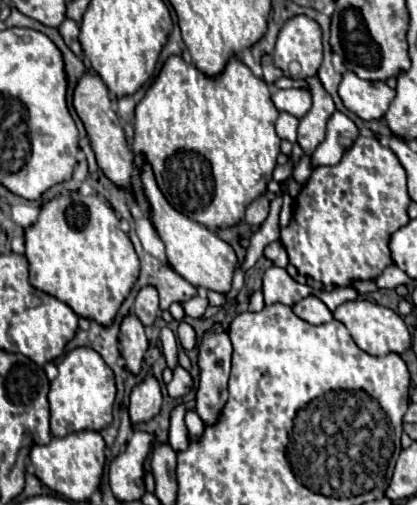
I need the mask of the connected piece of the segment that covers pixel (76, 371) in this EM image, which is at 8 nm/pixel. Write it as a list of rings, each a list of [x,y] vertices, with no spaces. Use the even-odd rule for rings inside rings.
[[[76,347],[58,363],[58,377],[50,383],[50,431],[54,437],[64,437],[72,431],[100,431],[112,421],[112,403],[116,397],[114,373],[92,347]]]

